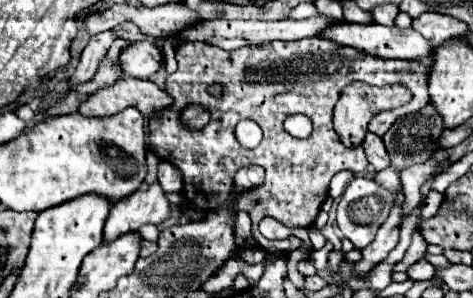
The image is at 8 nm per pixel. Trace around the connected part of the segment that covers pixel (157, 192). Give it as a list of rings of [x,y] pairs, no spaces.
[[[147,143],[147,178],[141,184],[141,190],[137,190],[137,194],[133,194],[133,198],[125,198],[125,202],[113,204],[113,208],[111,208],[109,216],[107,216],[107,222],[105,222],[105,234],[103,234],[105,242],[113,242],[121,234],[125,234],[129,230],[133,232],[133,230],[141,228],[143,224],[161,224],[161,222],[165,222],[169,218],[171,206],[169,206],[169,200],[165,198],[165,192],[163,192],[163,188],[159,186],[159,180],[157,180],[157,166],[159,166],[159,162],[161,162],[159,154],[153,150],[151,144]]]

